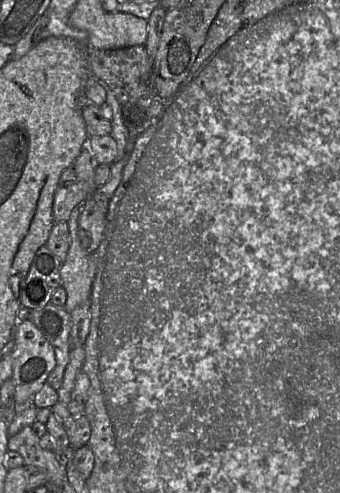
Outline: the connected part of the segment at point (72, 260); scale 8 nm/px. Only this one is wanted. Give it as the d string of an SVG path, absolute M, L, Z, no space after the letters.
M81 208L71 212L67 221L70 245L66 259L60 268L61 286L67 294L64 308L71 313L79 305L91 299L92 286L96 275L96 264L92 253L87 252L79 238L79 217Z

